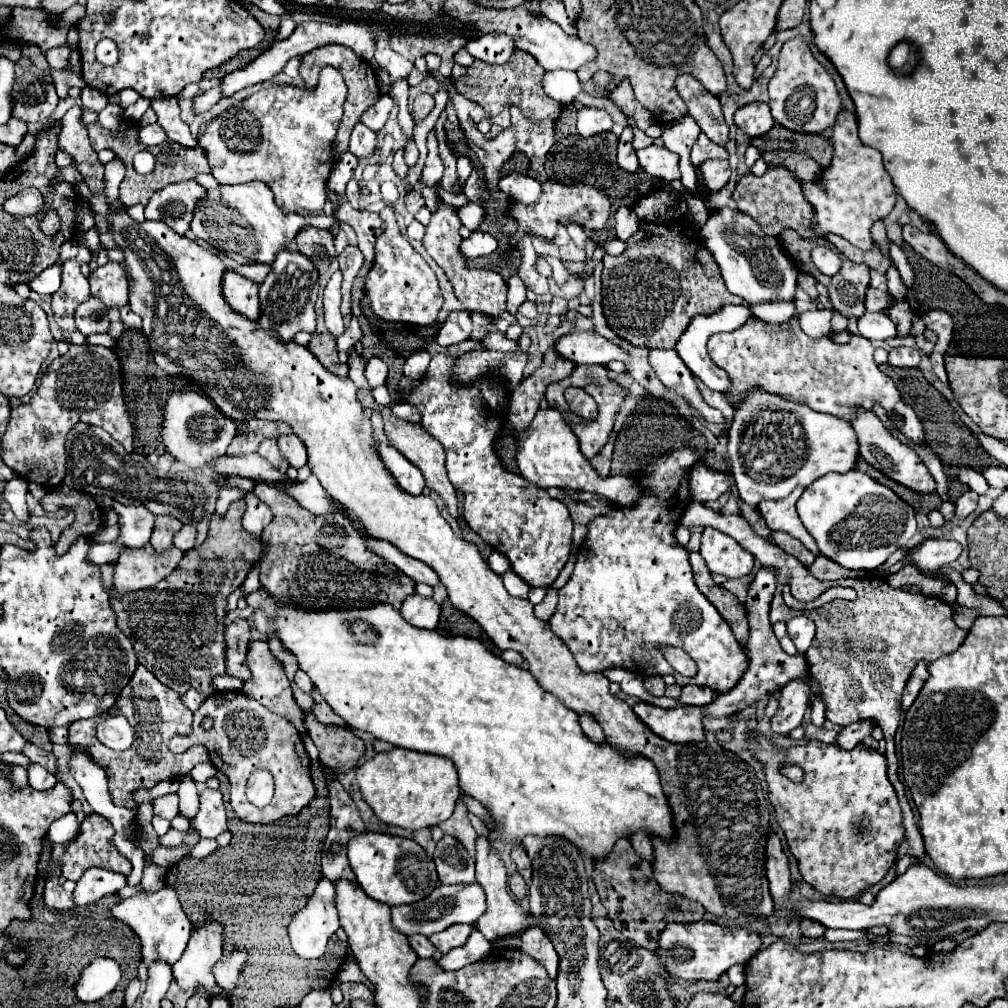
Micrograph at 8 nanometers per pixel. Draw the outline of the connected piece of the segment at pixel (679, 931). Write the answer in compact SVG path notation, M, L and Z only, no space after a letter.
M714 922L692 924L668 924L668 930L660 934L660 948L656 950L666 972L684 980L716 982L734 964L748 964L748 960L760 950L762 940L756 932L746 928L724 928Z

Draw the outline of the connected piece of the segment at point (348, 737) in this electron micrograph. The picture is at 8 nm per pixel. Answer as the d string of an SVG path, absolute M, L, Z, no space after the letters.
M312 714L304 716L304 726L320 750L320 762L332 770L350 770L364 756L364 742L346 728L324 728Z

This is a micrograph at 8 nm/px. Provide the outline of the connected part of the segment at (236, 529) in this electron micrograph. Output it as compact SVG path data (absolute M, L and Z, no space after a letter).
M238 500L230 504L230 510L224 518L212 516L210 522L210 534L206 542L198 550L190 550L184 554L182 562L178 564L176 572L172 572L168 578L158 582L152 588L128 592L124 596L116 594L114 588L108 590L110 594L110 606L116 614L118 628L132 640L132 646L136 650L138 662L146 666L164 686L172 688L176 694L184 694L188 688L198 690L204 698L214 696L216 690L210 684L210 678L216 674L224 674L224 608L226 598L230 592L234 592L242 582L246 580L252 566L256 566L264 554L264 544L258 536L246 532L242 528L242 516L246 512L246 502Z

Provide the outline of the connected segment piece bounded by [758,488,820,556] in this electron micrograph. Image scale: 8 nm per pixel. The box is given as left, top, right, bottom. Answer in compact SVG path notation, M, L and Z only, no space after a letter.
M796 488L786 498L762 500L758 504L758 510L760 510L760 514L766 520L770 530L780 530L780 532L786 532L786 534L794 536L814 556L820 556L820 550L816 548L816 542L812 540L812 536L808 536L808 530L804 528L804 524L800 524L800 518L796 514L796 500L802 496L802 492L804 492L804 488Z

